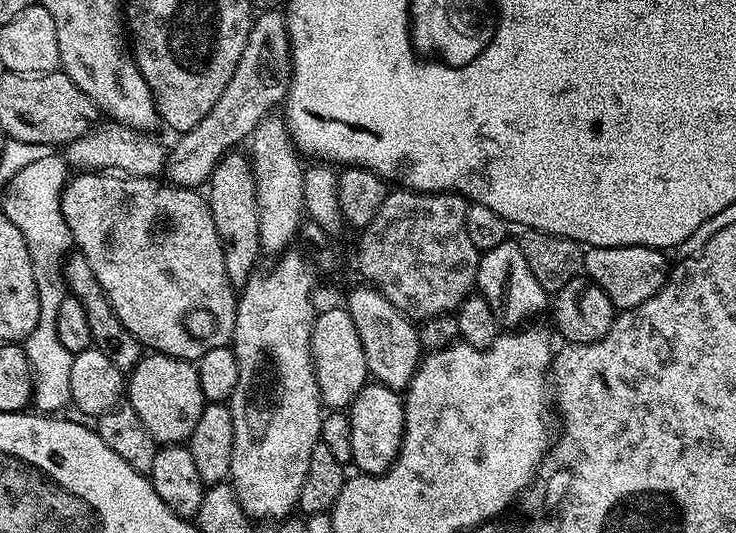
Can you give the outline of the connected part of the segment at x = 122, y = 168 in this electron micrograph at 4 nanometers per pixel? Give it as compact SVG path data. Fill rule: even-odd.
M104 122L104 125L102 124L93 127L91 132L87 132L82 138L73 140L71 144L67 145L66 160L73 169L91 170L93 172L108 172L111 170L113 173L123 174L125 176L150 176L153 178L159 177L163 173L166 148L163 148L155 140L157 137L153 133L139 132L130 126L115 122Z

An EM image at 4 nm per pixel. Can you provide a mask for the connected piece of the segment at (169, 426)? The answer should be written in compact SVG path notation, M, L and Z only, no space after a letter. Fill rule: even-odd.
M159 354L145 355L132 369L126 380L126 402L136 411L138 418L142 418L142 426L150 430L150 434L160 446L187 442L194 434L194 426L198 423L198 418L202 418L202 410L206 403L202 386L198 382L196 364Z

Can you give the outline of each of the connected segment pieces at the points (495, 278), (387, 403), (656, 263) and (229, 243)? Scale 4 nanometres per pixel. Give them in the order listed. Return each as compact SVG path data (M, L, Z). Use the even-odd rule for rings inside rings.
M512 238L504 240L498 246L494 246L494 250L481 255L476 288L479 295L484 296L486 302L490 302L490 310L494 310L497 321L508 330L516 330L535 321L532 319L543 308L545 311L550 304L550 293L542 286L538 286L538 278L534 278L519 243Z
M369 382L347 409L350 418L352 464L365 476L377 476L392 467L404 441L404 402L401 393L385 384Z
M646 246L588 248L584 253L583 275L606 290L606 298L610 298L616 309L633 308L646 302L646 298L654 298L667 282L670 260L664 256L667 255L661 249Z
M229 154L217 164L212 171L212 178L206 185L206 199L208 209L212 212L214 226L220 235L222 242L222 254L224 255L224 269L230 278L233 288L243 289L248 277L257 267L256 259L262 256L260 250L260 234L258 232L258 198L256 197L256 175L252 172L252 166L247 155L236 156Z

